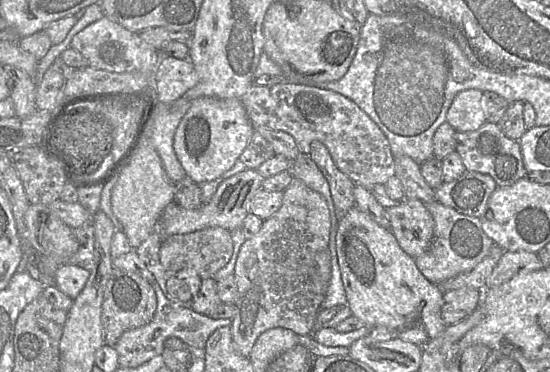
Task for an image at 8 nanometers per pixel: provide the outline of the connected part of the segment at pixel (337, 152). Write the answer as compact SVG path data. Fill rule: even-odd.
M291 82L271 86L253 84L242 102L253 127L261 126L290 134L303 154L309 155L313 141L322 142L338 169L355 185L370 191L374 185L384 185L395 175L394 156L383 131L356 103L340 93Z

